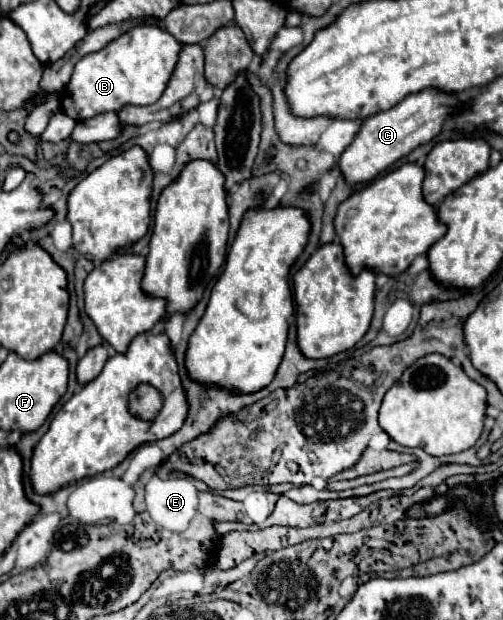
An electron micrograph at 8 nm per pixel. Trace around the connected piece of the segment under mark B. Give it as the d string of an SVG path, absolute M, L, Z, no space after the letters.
M143 24L135 30L129 30L115 42L109 42L103 50L89 54L77 62L75 72L65 92L61 94L63 112L81 122L101 112L117 112L129 104L147 106L157 102L167 86L167 78L175 68L179 50L181 44L157 26Z

